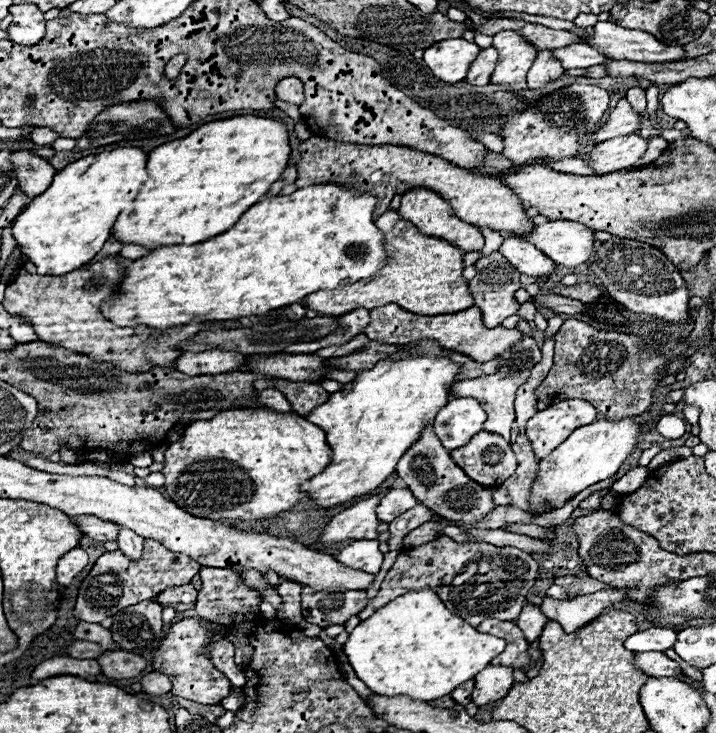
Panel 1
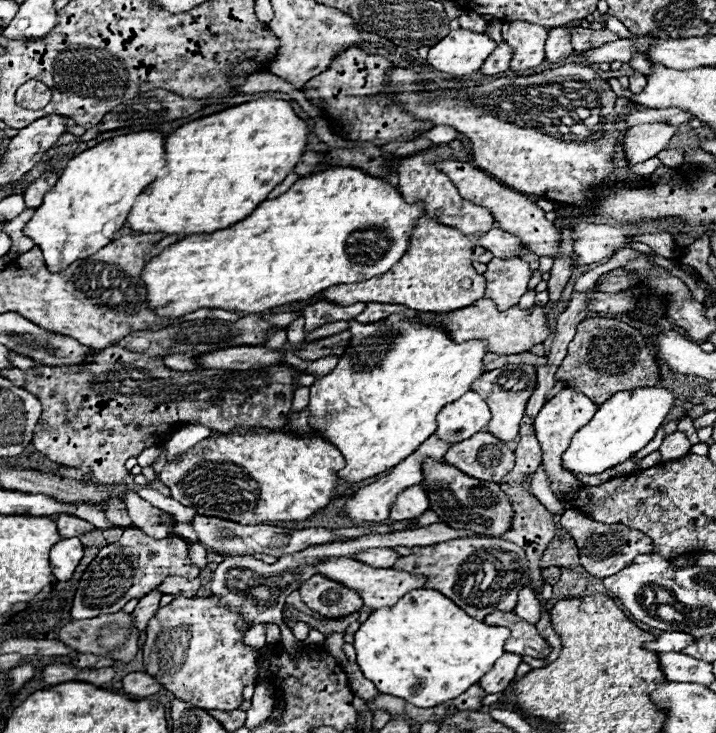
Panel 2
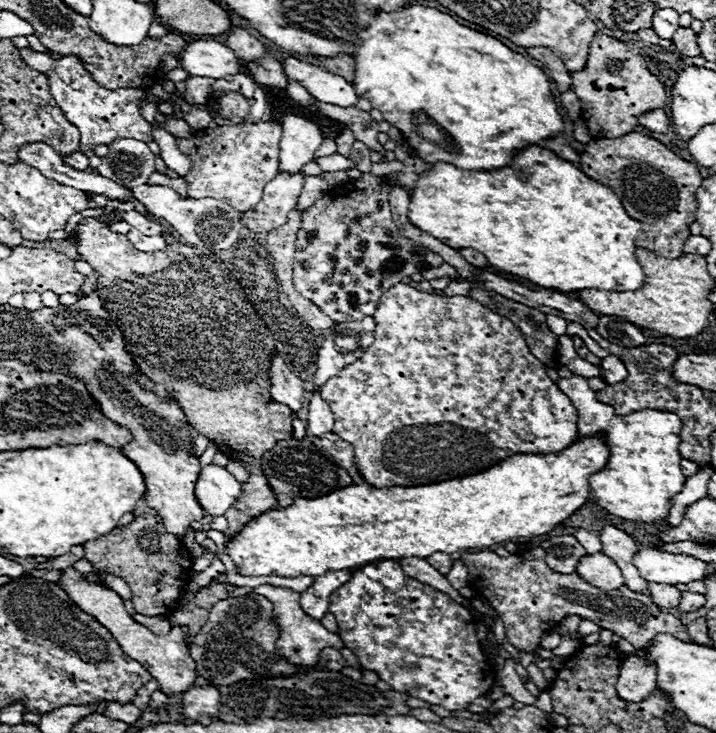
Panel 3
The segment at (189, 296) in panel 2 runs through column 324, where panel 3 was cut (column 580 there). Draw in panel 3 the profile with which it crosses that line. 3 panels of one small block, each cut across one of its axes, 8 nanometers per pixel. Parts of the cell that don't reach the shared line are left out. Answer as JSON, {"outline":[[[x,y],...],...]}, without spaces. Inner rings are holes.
{"outline":[[[528,146],[524,150],[518,150],[514,154],[514,160],[512,162],[518,162],[518,168],[512,168],[512,166],[504,166],[504,168],[494,168],[494,170],[460,170],[448,162],[436,162],[430,170],[418,174],[418,180],[416,180],[416,186],[412,190],[412,198],[410,198],[410,206],[408,206],[408,220],[410,224],[414,224],[416,228],[420,228],[422,232],[428,232],[430,236],[442,240],[444,244],[460,250],[460,248],[474,248],[478,252],[482,252],[486,256],[486,260],[502,270],[502,272],[510,272],[510,274],[516,274],[516,276],[522,276],[542,288],[548,288],[548,290],[560,290],[560,292],[576,292],[576,290],[582,290],[582,288],[596,288],[596,290],[612,290],[612,292],[626,292],[626,290],[638,290],[642,284],[644,284],[644,272],[634,256],[634,238],[638,236],[640,232],[640,222],[632,220],[622,202],[618,200],[618,196],[604,184],[600,182],[594,182],[590,180],[582,170],[578,170],[572,162],[566,162],[562,160],[560,156],[556,156],[552,150],[546,150],[546,148],[540,148],[540,146]]]}

